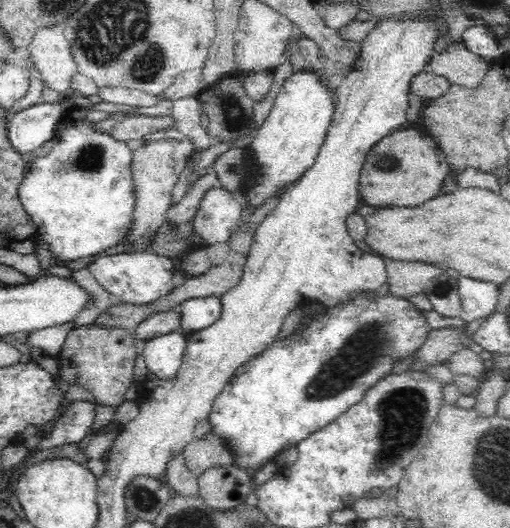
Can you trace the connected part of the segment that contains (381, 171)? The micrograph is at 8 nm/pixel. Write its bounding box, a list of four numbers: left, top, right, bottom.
[360,127,451,207]

